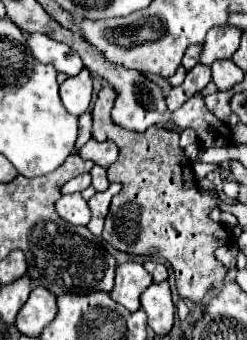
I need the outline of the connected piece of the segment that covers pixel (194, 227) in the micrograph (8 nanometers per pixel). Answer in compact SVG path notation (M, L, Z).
M111 86L101 88L97 102L93 106L93 140L103 142L110 140L119 146L119 158L107 168L107 180L119 182L123 188L117 196L113 196L109 214L105 218L103 228L103 240L125 254L151 254L151 256L163 256L169 260L173 272L175 272L175 286L181 298L189 298L193 302L201 302L205 294L209 292L213 282L223 282L225 278L225 266L213 256L213 250L219 246L219 238L213 234L219 226L209 218L209 212L217 208L217 200L211 194L203 194L197 188L197 178L193 174L191 162L185 158L181 146L179 146L179 132L153 126L147 132L127 132L121 130L111 120Z

